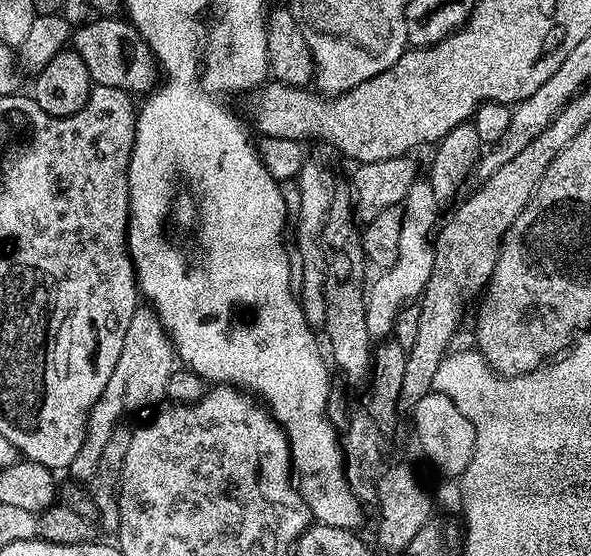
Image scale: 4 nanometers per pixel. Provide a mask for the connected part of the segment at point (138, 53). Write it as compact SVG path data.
M93 18L88 24L80 25L71 36L72 51L83 58L89 71L89 79L94 85L115 86L115 90L130 94L152 93L159 84L159 65L151 46L128 19L113 19L117 18Z

